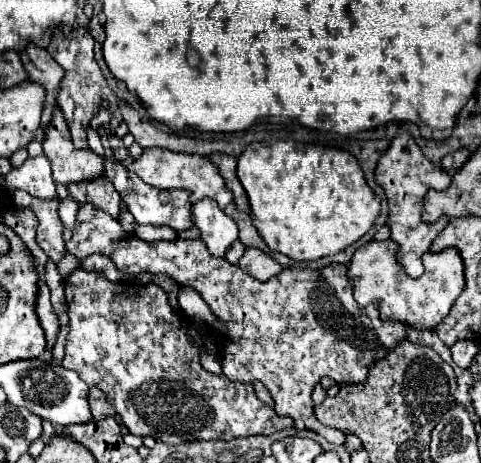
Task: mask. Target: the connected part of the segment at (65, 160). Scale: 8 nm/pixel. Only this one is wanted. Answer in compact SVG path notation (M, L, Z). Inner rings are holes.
M53 107L53 119L45 129L43 153L51 161L55 183L79 183L95 179L103 173L103 157L91 149L75 149L61 109Z

